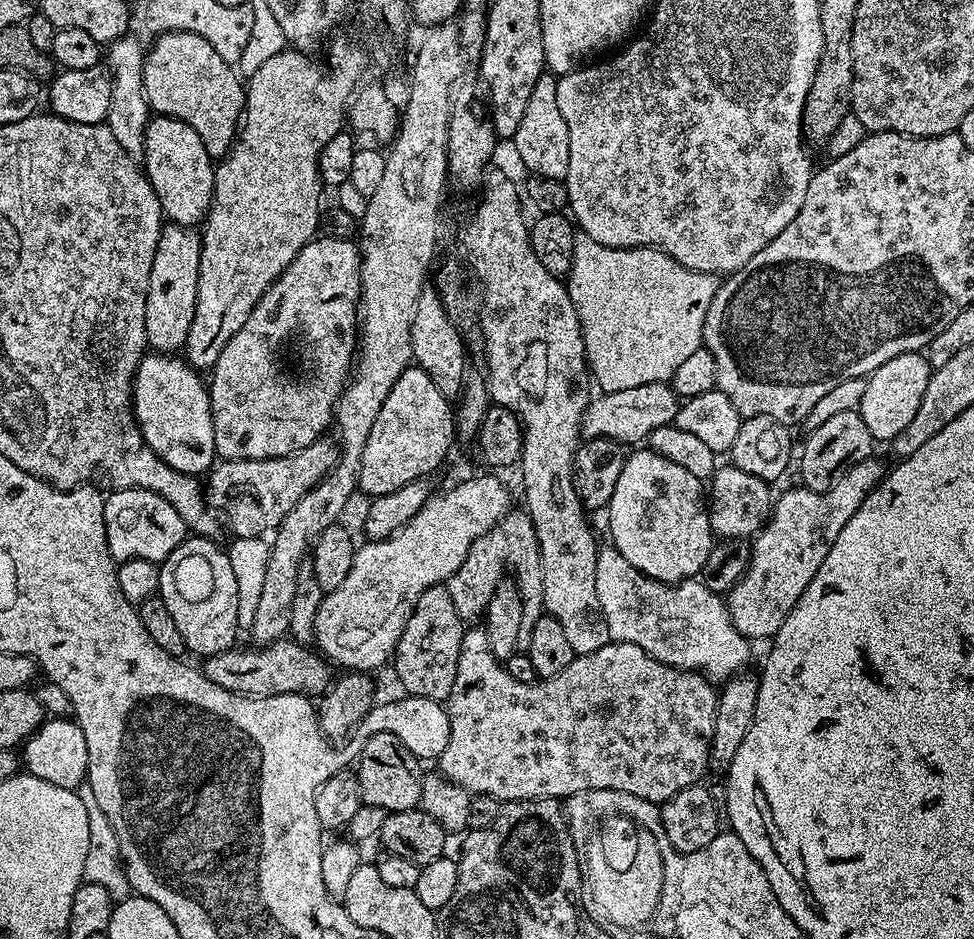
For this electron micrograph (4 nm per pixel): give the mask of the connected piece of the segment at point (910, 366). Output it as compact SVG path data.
M923 351L898 354L878 370L874 370L866 379L866 394L862 394L862 402L858 409L860 417L866 422L873 441L890 442L898 434L910 426L918 405L922 402L922 394L926 394L926 386L930 386L930 378L934 369L928 362L928 357Z

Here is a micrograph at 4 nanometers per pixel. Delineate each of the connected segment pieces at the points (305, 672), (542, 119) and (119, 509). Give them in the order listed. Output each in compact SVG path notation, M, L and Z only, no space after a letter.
M285 638L252 648L240 647L233 646L207 657L202 664L204 676L210 678L210 682L243 696L277 696L298 692L302 696L316 698L327 692L334 680L333 665L323 655L294 639Z
M545 74L534 82L534 91L526 98L526 110L522 113L522 122L514 137L516 152L520 160L534 176L545 176L555 180L564 180L570 170L570 130L562 110L558 110L557 77Z
M127 488L107 493L104 502L108 554L119 562L146 558L163 562L186 538L186 529L178 510L158 494L145 488Z

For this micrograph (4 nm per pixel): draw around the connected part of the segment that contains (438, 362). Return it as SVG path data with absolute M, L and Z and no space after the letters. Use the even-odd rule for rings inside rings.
M431 286L425 287L414 306L414 316L410 322L412 359L415 367L426 370L426 374L430 374L430 382L434 382L434 386L438 386L438 390L449 398L460 396L469 371L468 360L464 357L464 340L456 324L457 321L444 308L441 293L437 289L435 292Z

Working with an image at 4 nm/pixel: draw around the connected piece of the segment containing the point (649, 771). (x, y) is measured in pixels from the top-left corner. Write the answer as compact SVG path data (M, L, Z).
M468 626L465 627L458 654L458 674L454 674L454 690L446 701L450 718L450 742L446 742L446 750L442 750L438 761L440 767L438 772L455 784L461 784L467 792L492 795L494 799L501 802L567 798L582 790L622 790L626 794L634 794L638 798L660 806L665 800L674 798L678 790L686 790L686 786L701 783L705 779L704 772L709 771L708 755L710 738L714 734L717 695L713 681L709 680L703 672L671 668L669 664L658 662L650 654L646 654L642 646L634 646L630 642L621 640L612 640L606 646L602 646L602 650L575 656L570 666L566 666L566 670L561 670L550 678L545 680L537 678L533 684L523 684L510 678L507 667L494 658L494 650L490 650L490 638L486 638L486 630L482 626Z

